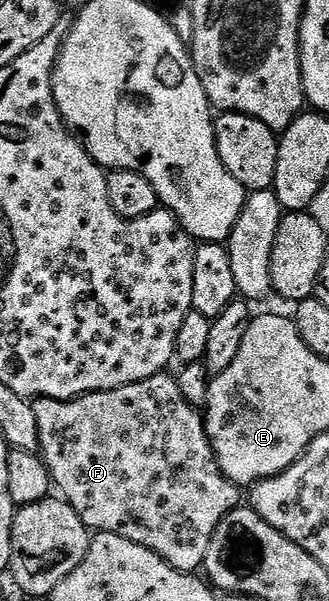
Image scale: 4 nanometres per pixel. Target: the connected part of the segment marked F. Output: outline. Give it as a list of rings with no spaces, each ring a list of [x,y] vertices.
[[[162,372],[142,382],[120,386],[114,390],[84,394],[66,402],[54,398],[39,398],[33,402],[33,411],[39,431],[39,453],[45,459],[49,477],[52,478],[54,487],[58,491],[62,490],[60,493],[67,499],[69,506],[75,508],[75,512],[90,531],[118,534],[135,544],[143,544],[143,548],[151,548],[151,552],[167,560],[171,568],[181,570],[185,574],[193,574],[204,567],[205,557],[211,548],[211,540],[215,536],[215,528],[219,528],[219,524],[231,511],[238,509],[240,502],[237,501],[240,498],[242,501],[243,494],[239,487],[222,472],[219,460],[213,451],[213,444],[209,439],[209,432],[205,427],[202,411],[198,407],[187,404],[187,400],[183,400],[183,392],[179,392],[179,384],[172,373]]]

